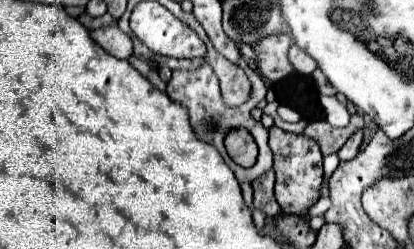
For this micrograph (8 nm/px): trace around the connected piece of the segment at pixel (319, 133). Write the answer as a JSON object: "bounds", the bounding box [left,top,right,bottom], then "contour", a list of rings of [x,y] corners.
{"bounds":[304,113,364,156],"contour":[[[358,113],[351,116],[348,126],[344,128],[334,128],[324,120],[314,120],[309,122],[304,130],[306,136],[314,138],[320,144],[320,150],[324,156],[328,156],[330,152],[338,152],[344,142],[364,126],[363,115]]]}

